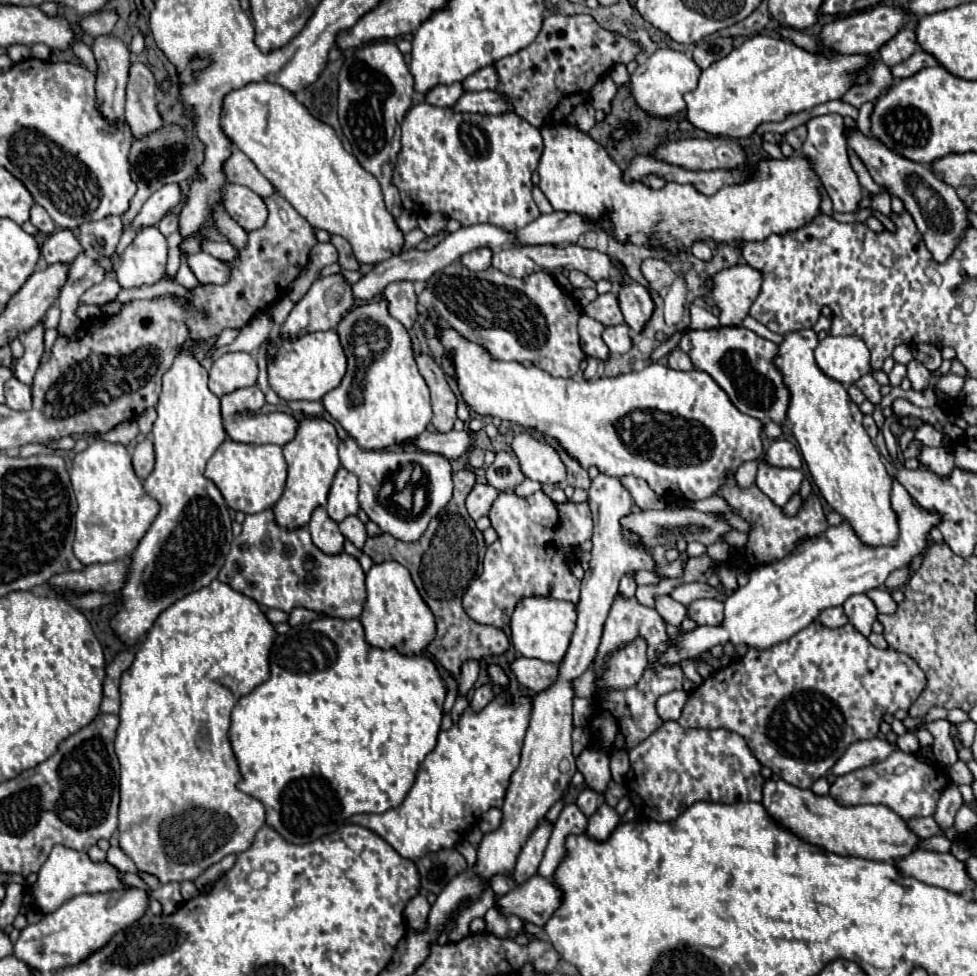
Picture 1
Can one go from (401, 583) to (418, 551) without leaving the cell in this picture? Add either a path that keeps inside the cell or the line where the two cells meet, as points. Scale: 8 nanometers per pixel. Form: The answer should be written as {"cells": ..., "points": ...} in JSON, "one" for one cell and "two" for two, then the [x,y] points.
{"cells":"two","points":[[382,562],[393,559],[399,564],[406,566],[407,570],[410,570],[415,586],[421,593],[421,598],[424,600]]}

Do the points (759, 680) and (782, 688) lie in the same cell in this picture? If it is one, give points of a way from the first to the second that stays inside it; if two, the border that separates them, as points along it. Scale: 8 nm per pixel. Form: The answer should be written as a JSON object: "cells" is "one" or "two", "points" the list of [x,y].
{"cells":"one","points":[[760,687]]}

